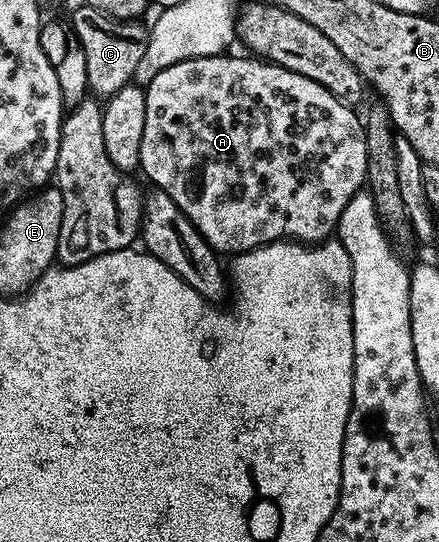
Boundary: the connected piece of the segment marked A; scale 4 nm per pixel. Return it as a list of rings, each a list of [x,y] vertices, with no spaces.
[[[191,57],[158,71],[154,79],[146,82],[144,89],[146,127],[142,130],[140,169],[153,181],[151,184],[155,188],[170,195],[170,199],[178,203],[190,223],[204,236],[204,242],[220,255],[248,255],[263,246],[283,242],[283,237],[297,237],[300,241],[324,241],[328,236],[331,238],[336,232],[336,224],[346,203],[350,203],[350,199],[354,199],[354,195],[365,188],[368,180],[364,121],[356,118],[357,110],[334,99],[334,95],[330,95],[330,91],[322,87],[322,83],[314,83],[314,79],[306,79],[306,75],[298,75],[264,59],[248,57]]]

